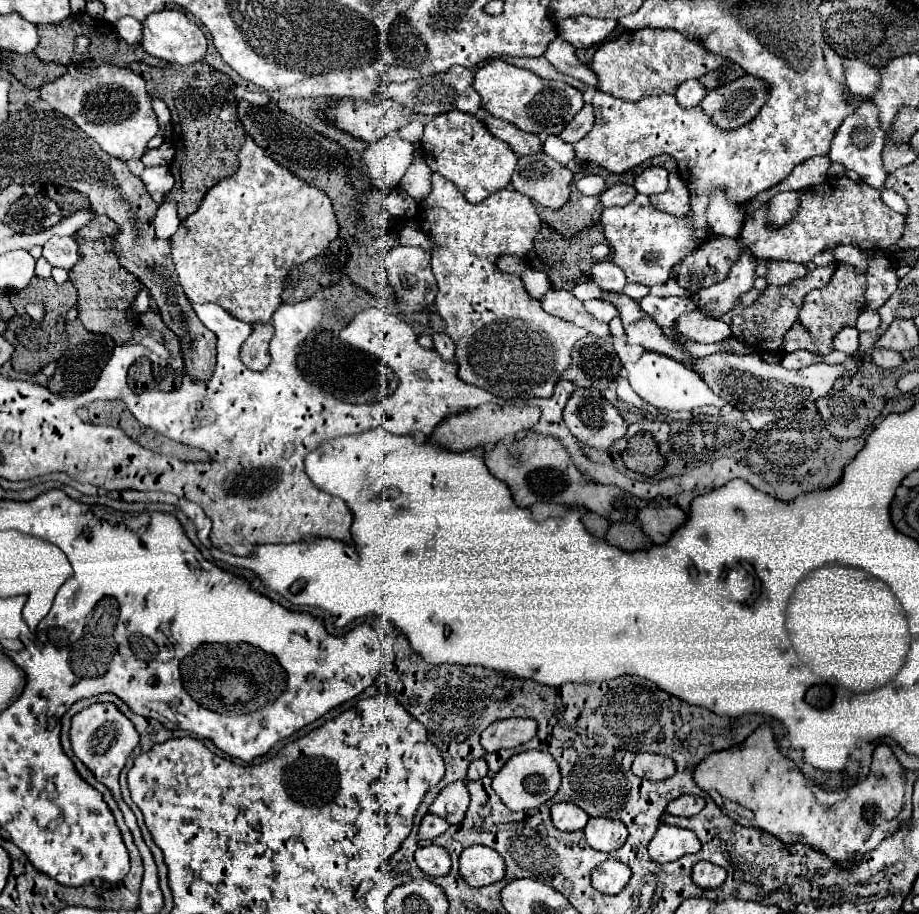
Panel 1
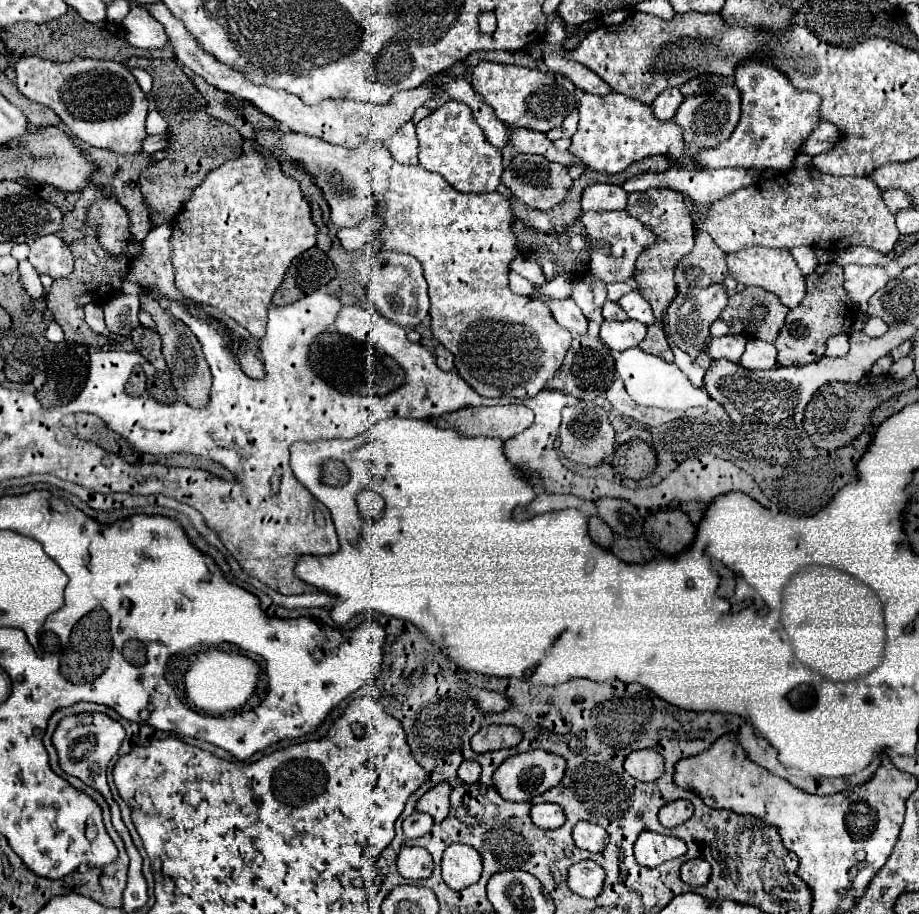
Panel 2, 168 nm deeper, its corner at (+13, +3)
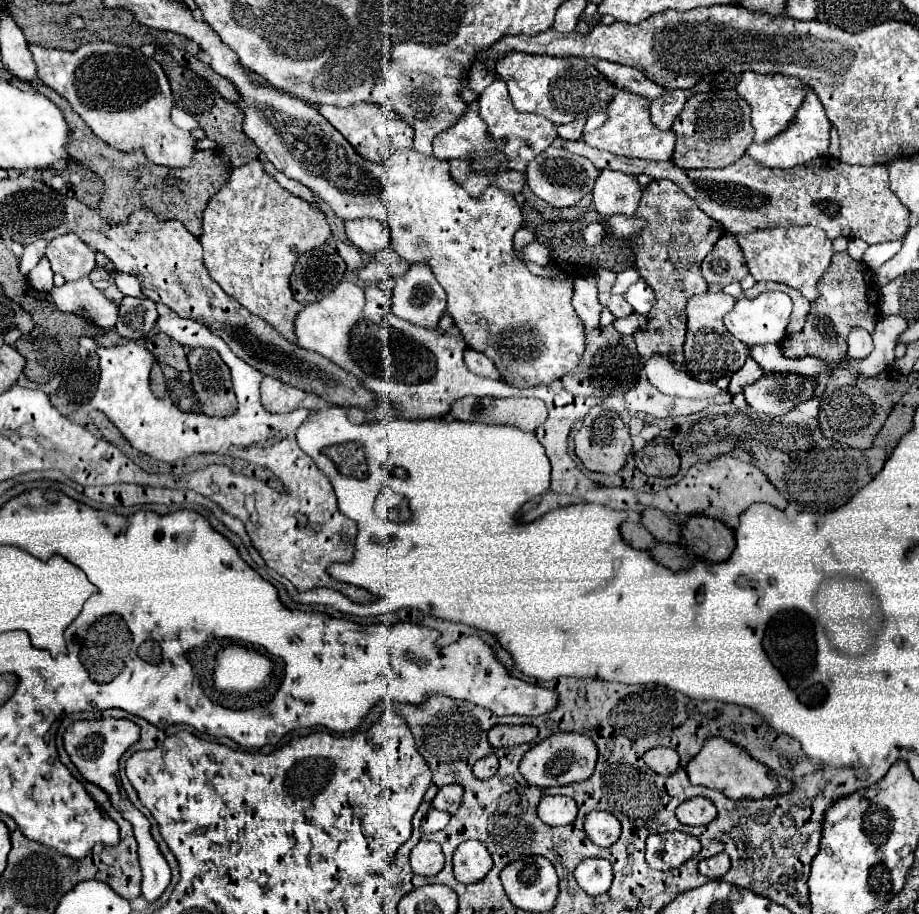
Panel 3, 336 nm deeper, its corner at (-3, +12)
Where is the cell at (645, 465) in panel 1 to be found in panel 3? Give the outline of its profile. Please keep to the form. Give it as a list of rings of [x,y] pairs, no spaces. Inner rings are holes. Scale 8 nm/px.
[[[662,437],[648,441],[644,449],[634,453],[634,461],[644,475],[654,477],[672,477],[680,467],[680,457],[676,455],[674,447]]]

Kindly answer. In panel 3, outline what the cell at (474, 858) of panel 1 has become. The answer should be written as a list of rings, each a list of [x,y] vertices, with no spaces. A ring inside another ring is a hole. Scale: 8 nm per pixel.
[[[464,841],[454,851],[454,877],[460,883],[476,883],[492,869],[492,855],[480,841]]]

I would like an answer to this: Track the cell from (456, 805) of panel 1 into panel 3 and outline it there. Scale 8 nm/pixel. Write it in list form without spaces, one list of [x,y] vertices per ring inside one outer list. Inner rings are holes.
[[[444,785],[440,791],[438,791],[438,795],[434,797],[434,807],[436,809],[440,809],[440,811],[448,811],[448,813],[456,813],[458,811],[458,807],[460,807],[460,803],[462,803],[462,795],[464,795],[464,791],[462,791],[462,787],[460,785]]]

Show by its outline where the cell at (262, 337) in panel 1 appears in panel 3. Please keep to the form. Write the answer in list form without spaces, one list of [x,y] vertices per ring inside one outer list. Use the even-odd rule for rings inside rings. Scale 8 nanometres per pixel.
[[[266,377],[260,389],[262,389],[262,403],[268,411],[292,411],[306,397],[304,391],[288,383],[282,383],[276,377]]]

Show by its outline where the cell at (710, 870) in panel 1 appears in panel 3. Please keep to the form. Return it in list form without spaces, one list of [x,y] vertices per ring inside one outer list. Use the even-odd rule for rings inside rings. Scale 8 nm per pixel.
[[[718,853],[710,859],[702,859],[698,871],[710,879],[720,879],[730,869],[730,857],[726,853]]]

